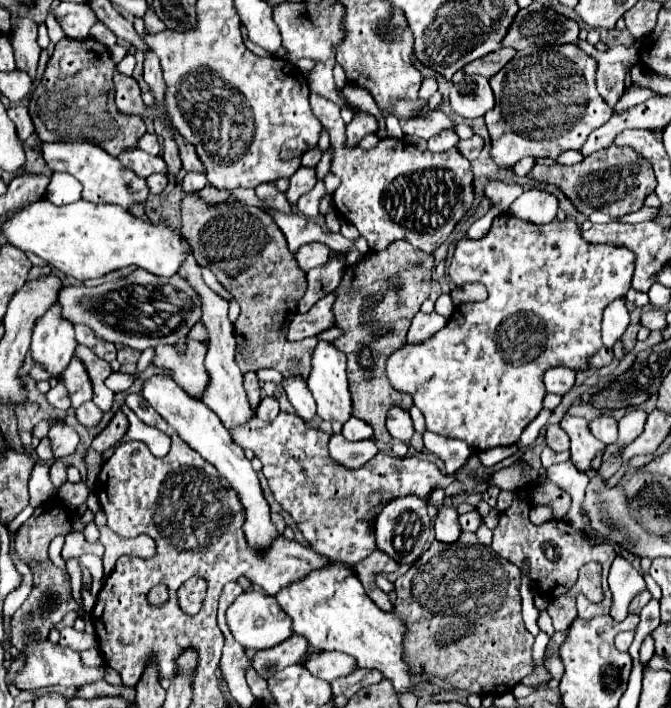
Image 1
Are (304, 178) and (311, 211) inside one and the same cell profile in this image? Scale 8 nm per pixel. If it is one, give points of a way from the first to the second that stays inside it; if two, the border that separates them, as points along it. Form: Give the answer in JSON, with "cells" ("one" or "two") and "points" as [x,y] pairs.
{"cells":"two","points":[[296,205],[298,198],[300,198],[302,194],[305,194],[306,192],[309,192],[312,188],[315,188],[317,181]]}

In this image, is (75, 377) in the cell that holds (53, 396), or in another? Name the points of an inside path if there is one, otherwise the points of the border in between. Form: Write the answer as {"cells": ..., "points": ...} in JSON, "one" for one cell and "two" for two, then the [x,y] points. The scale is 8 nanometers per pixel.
{"cells":"two","points":[[63,380],[69,392],[71,407]]}

